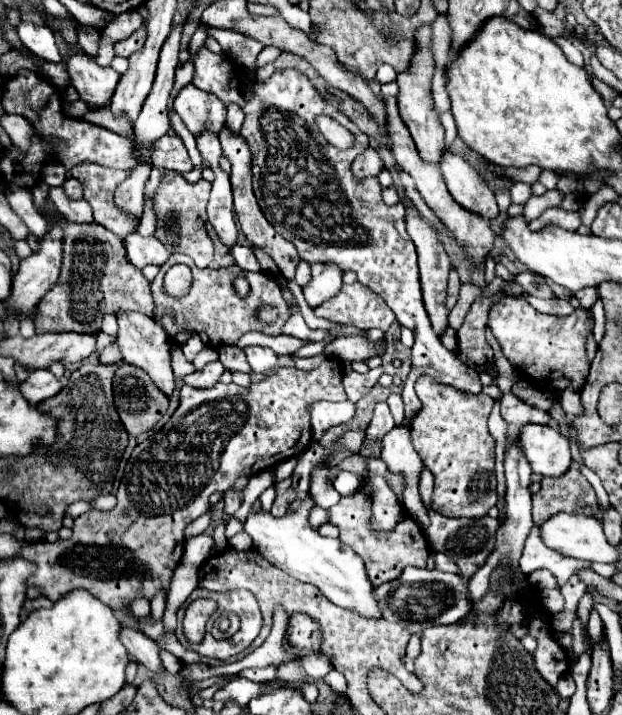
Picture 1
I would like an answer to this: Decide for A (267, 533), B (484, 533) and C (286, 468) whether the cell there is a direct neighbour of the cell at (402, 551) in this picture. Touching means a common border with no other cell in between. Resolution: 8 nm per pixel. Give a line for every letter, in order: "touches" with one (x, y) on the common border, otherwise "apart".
A: touches (360, 557)
B: touches (427, 540)
C: apart

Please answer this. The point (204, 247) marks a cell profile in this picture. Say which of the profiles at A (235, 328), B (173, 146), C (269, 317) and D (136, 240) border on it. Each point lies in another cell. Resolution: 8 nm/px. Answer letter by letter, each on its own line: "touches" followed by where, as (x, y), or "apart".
A: touches (191, 259)
B: touches (176, 171)
C: apart
D: touches (162, 243)

